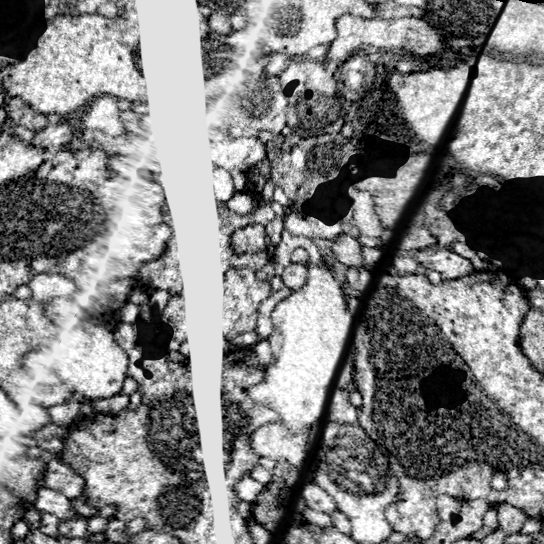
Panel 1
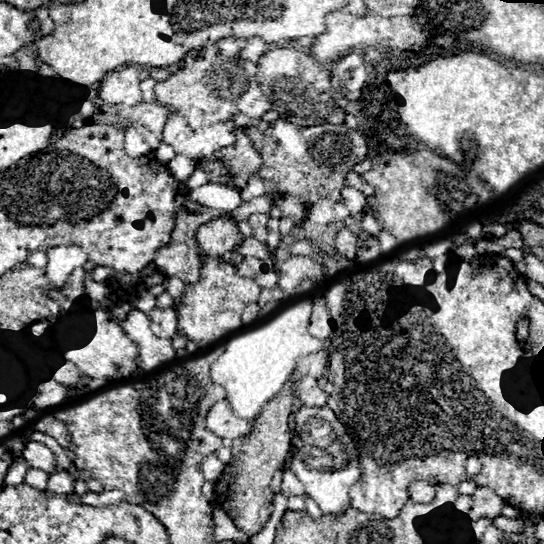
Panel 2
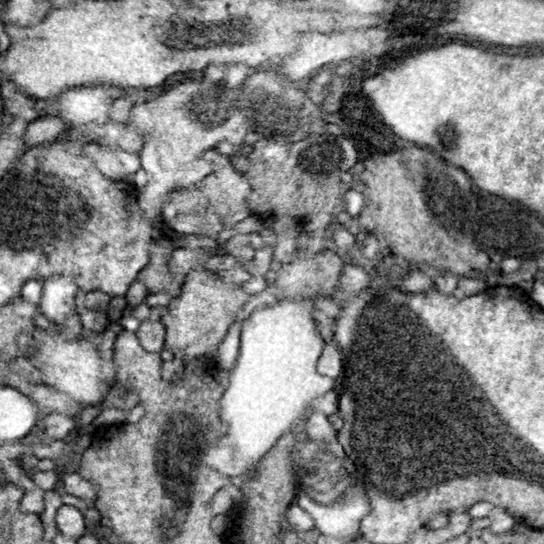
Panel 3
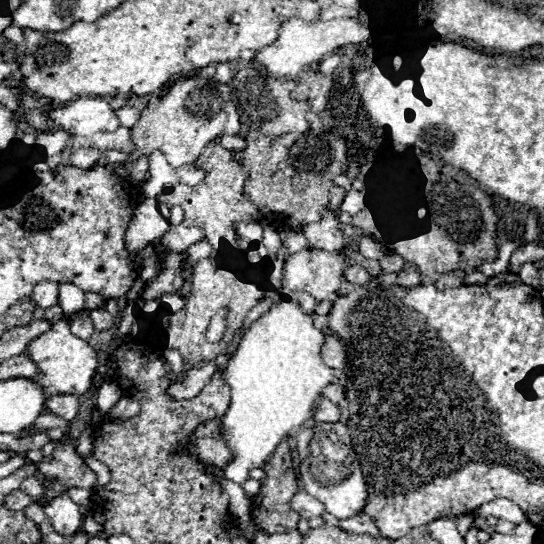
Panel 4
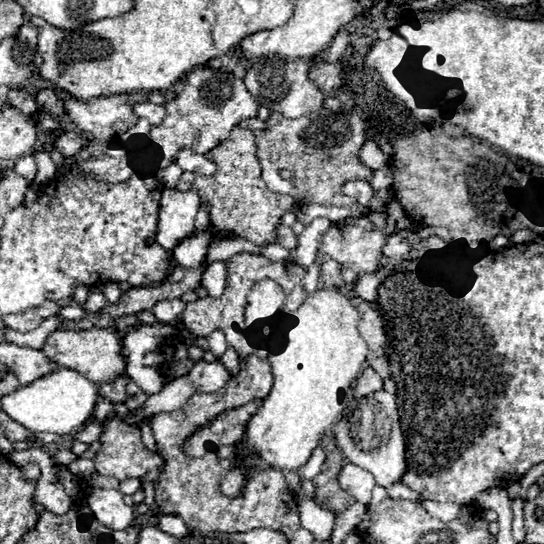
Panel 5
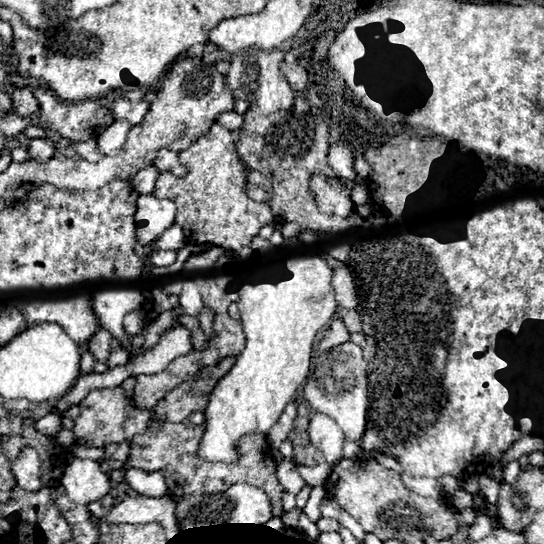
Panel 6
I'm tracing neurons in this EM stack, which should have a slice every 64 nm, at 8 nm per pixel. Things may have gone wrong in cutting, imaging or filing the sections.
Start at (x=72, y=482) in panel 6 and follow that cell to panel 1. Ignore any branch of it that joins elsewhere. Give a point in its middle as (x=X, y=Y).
(x=49, y=501)

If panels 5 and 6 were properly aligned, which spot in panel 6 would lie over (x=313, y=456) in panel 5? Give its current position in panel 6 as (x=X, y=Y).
(x=284, y=410)

